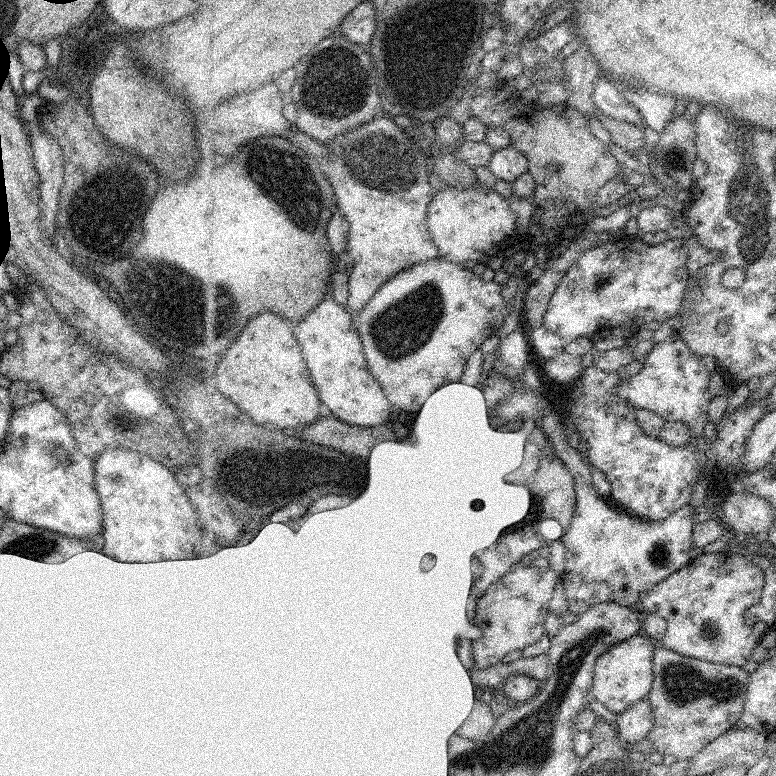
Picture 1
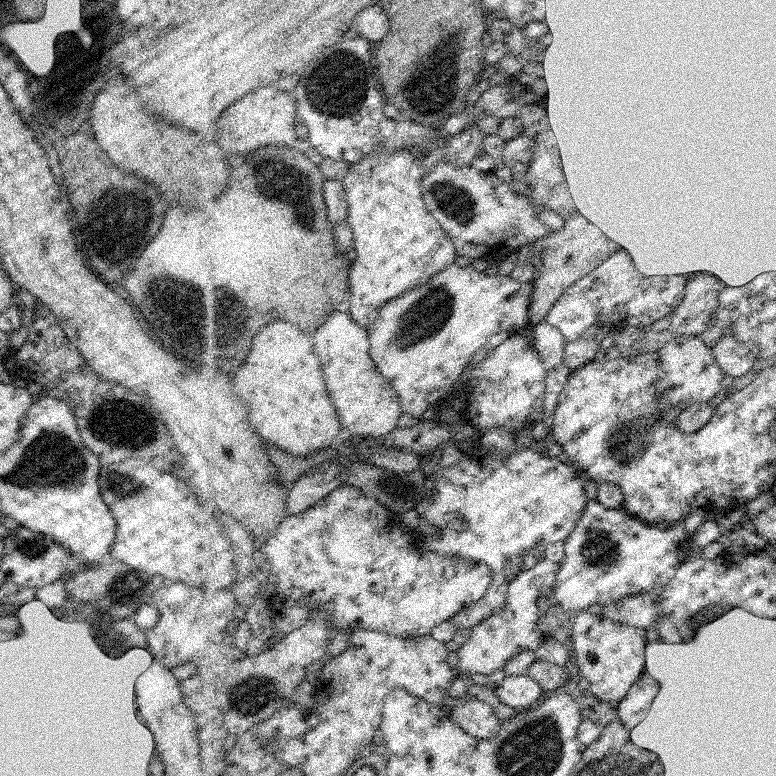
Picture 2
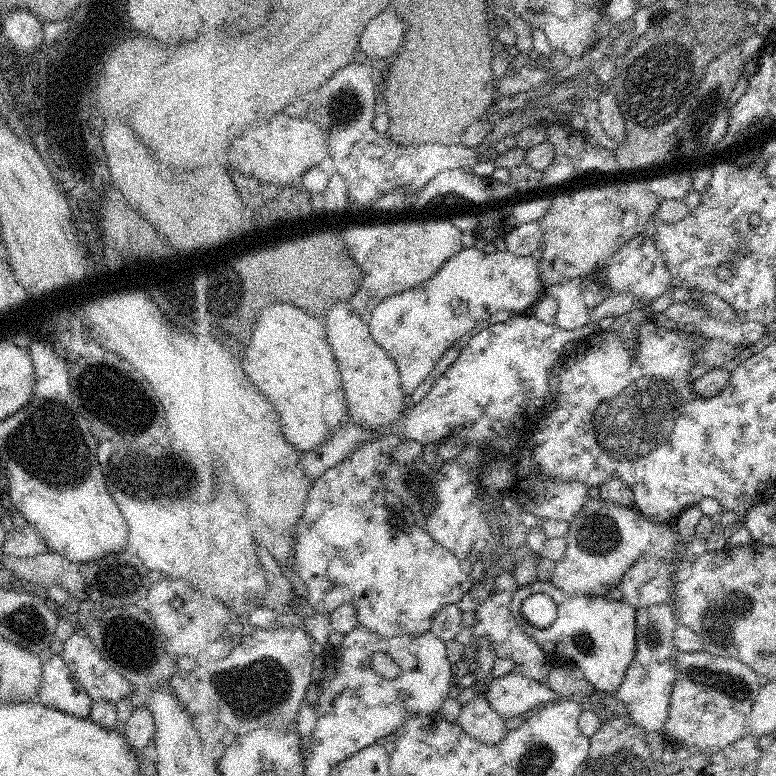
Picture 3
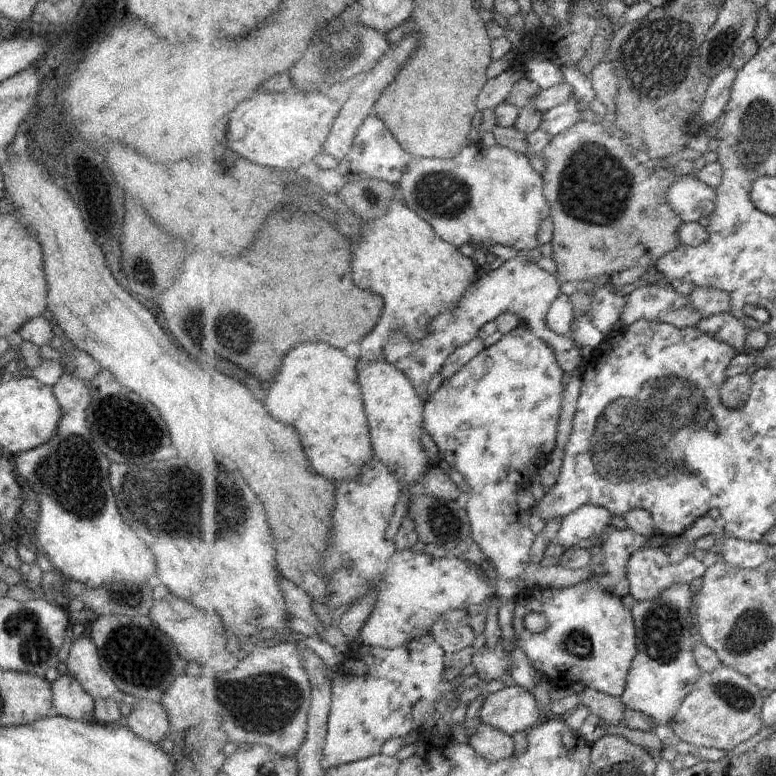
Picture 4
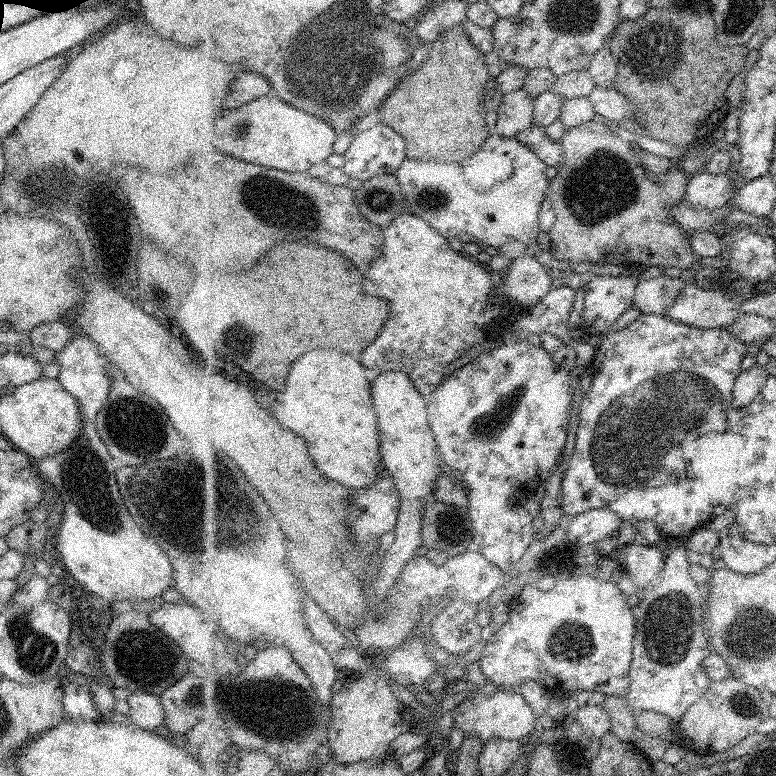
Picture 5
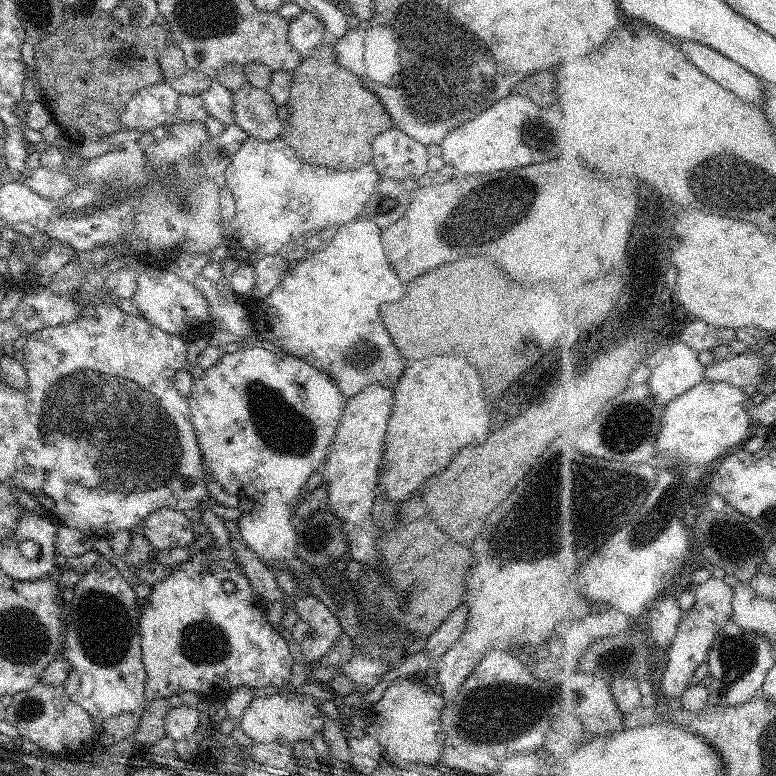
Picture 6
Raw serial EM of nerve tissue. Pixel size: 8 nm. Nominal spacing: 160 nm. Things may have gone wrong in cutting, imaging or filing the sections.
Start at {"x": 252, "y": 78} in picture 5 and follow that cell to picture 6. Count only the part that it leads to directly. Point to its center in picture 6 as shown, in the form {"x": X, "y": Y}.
{"x": 538, "y": 88}

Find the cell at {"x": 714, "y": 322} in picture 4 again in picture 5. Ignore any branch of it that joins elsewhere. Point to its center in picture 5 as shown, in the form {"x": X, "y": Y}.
{"x": 755, "y": 330}

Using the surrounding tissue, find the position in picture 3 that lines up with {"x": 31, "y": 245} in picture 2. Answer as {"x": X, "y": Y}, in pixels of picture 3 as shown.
{"x": 40, "y": 282}

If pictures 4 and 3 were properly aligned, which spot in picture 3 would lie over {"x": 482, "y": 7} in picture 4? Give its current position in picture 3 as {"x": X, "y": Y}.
{"x": 486, "y": 25}

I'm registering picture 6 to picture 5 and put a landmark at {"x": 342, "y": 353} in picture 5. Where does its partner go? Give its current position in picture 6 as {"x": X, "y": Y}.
{"x": 433, "y": 353}

